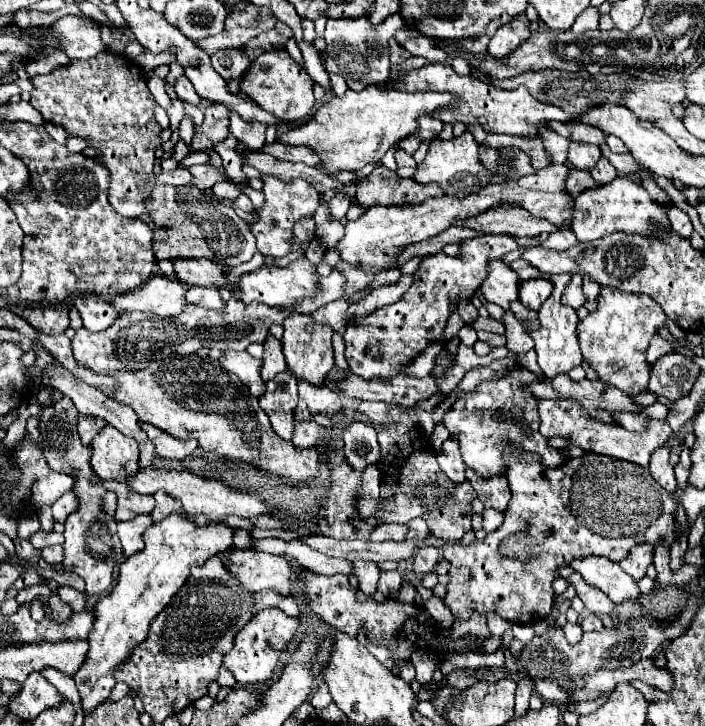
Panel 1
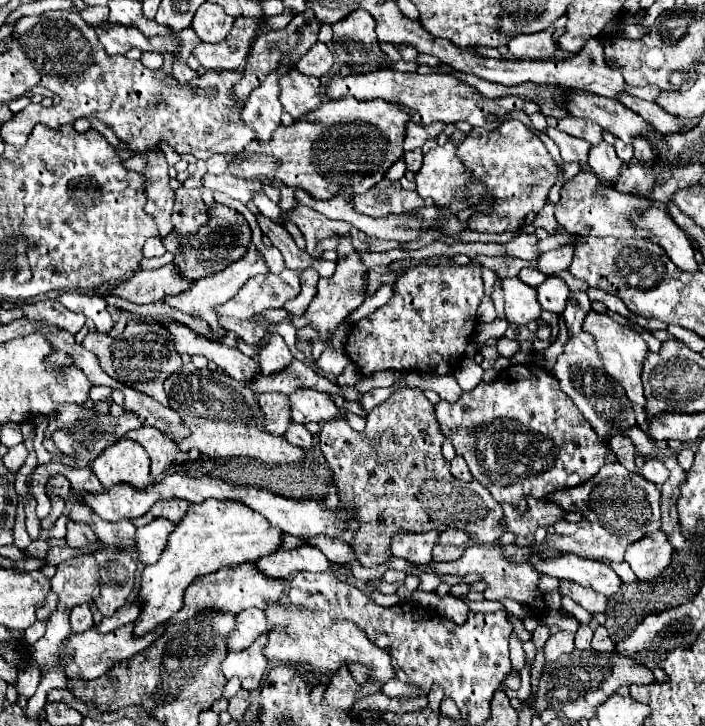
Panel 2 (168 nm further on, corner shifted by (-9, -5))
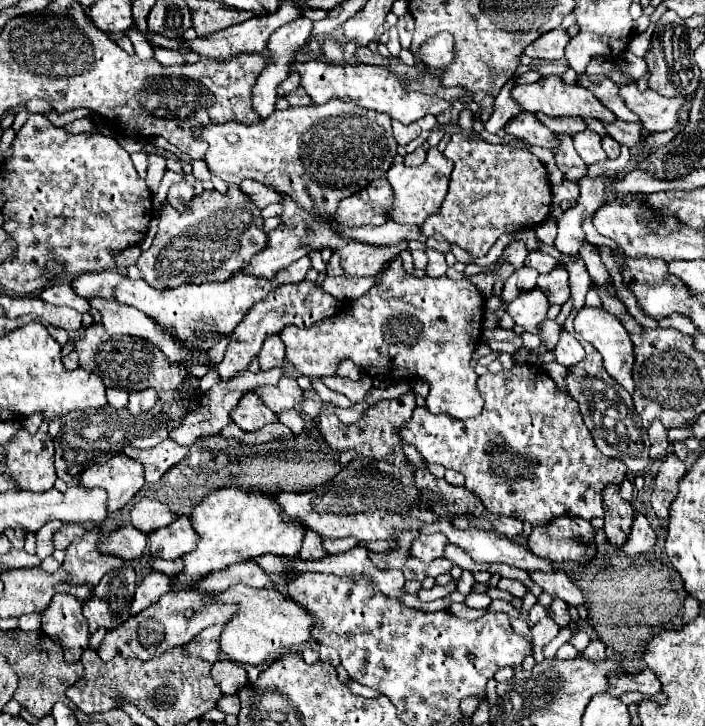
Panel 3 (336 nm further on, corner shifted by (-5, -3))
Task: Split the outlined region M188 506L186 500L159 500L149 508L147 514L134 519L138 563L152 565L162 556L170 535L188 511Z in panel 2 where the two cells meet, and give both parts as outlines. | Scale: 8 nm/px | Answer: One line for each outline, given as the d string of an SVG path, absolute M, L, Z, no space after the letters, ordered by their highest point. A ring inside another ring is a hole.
M166 499L159 500L149 508L147 514L144 516L140 516L134 519L134 527L136 529L146 526L155 520L155 518L166 518L170 520L170 522L180 522L182 520L183 515L188 511L189 503L186 500L179 499Z
M155 518L150 524L136 530L135 541L142 565L154 564L166 548L177 523L166 518Z

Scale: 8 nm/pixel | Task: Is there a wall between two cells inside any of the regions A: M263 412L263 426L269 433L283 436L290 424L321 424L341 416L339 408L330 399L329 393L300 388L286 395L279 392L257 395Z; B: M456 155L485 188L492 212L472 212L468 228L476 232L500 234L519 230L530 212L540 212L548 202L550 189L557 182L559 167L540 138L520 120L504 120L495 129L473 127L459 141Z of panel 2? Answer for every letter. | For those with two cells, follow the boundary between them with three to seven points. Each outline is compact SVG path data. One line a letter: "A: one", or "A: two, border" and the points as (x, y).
A: two, border (288, 395), (289, 418), (292, 423)
B: one

